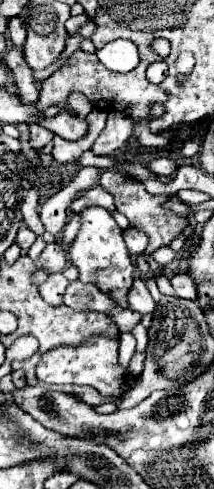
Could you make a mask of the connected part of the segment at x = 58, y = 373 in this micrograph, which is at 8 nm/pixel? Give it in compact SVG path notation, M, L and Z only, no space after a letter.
M93 336L79 348L53 348L37 364L37 378L45 384L89 384L105 396L119 396L127 390L127 382L125 370L117 364L117 346L119 340Z

